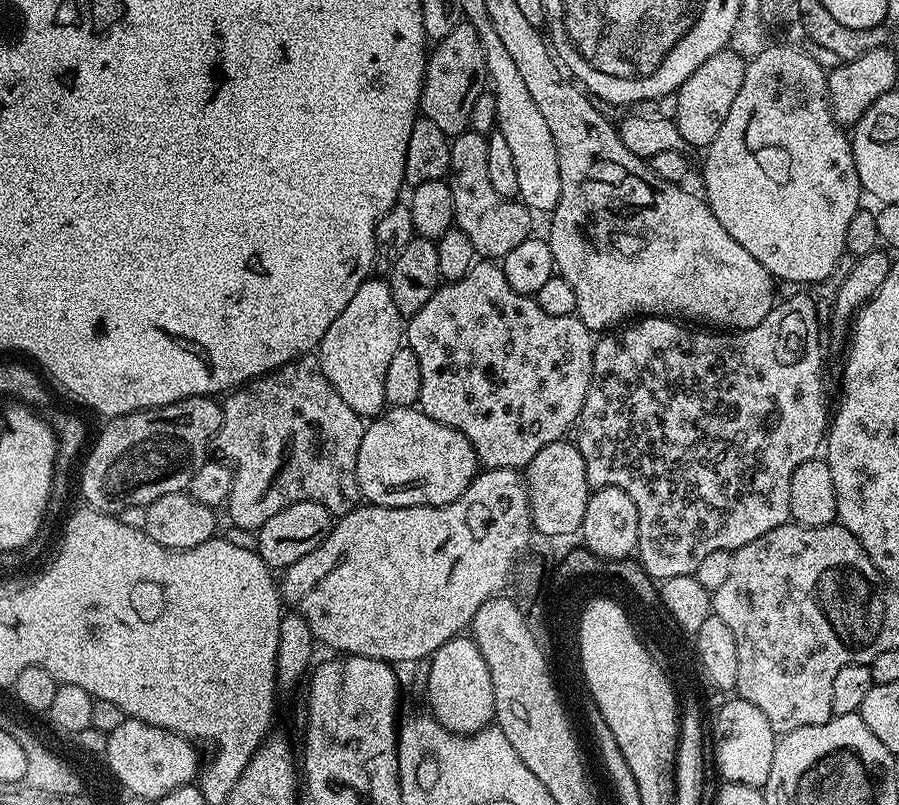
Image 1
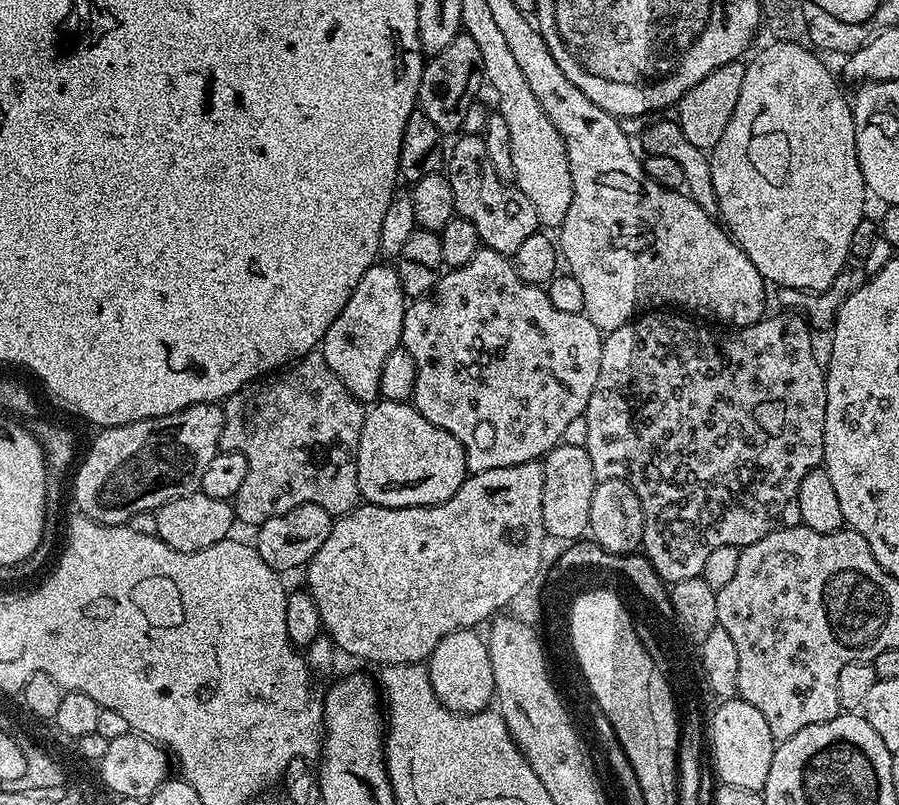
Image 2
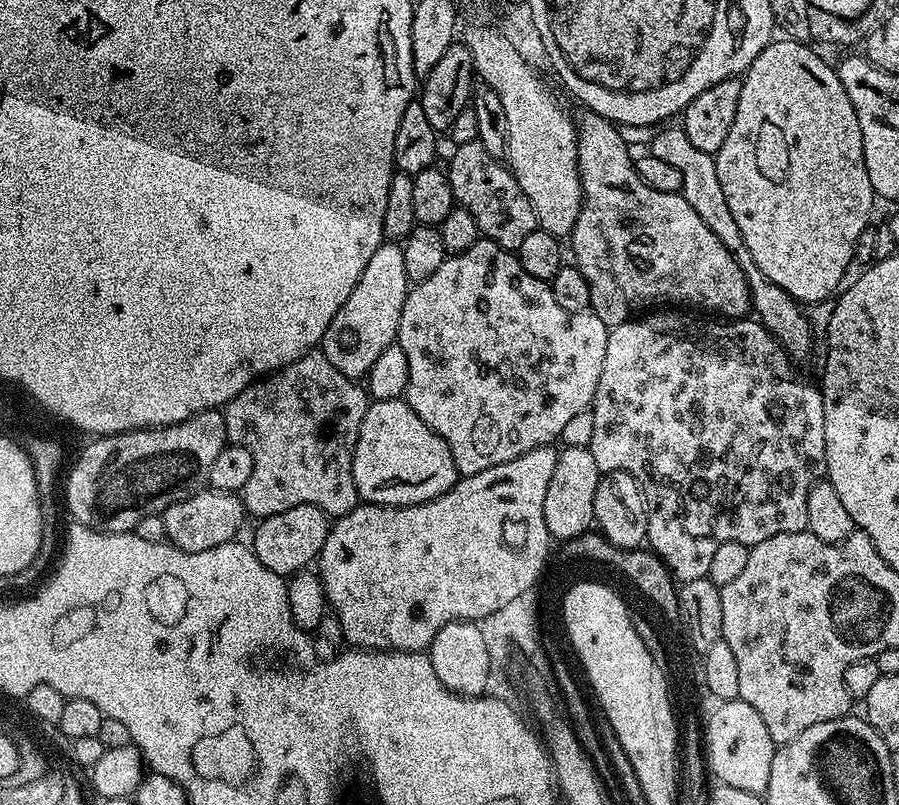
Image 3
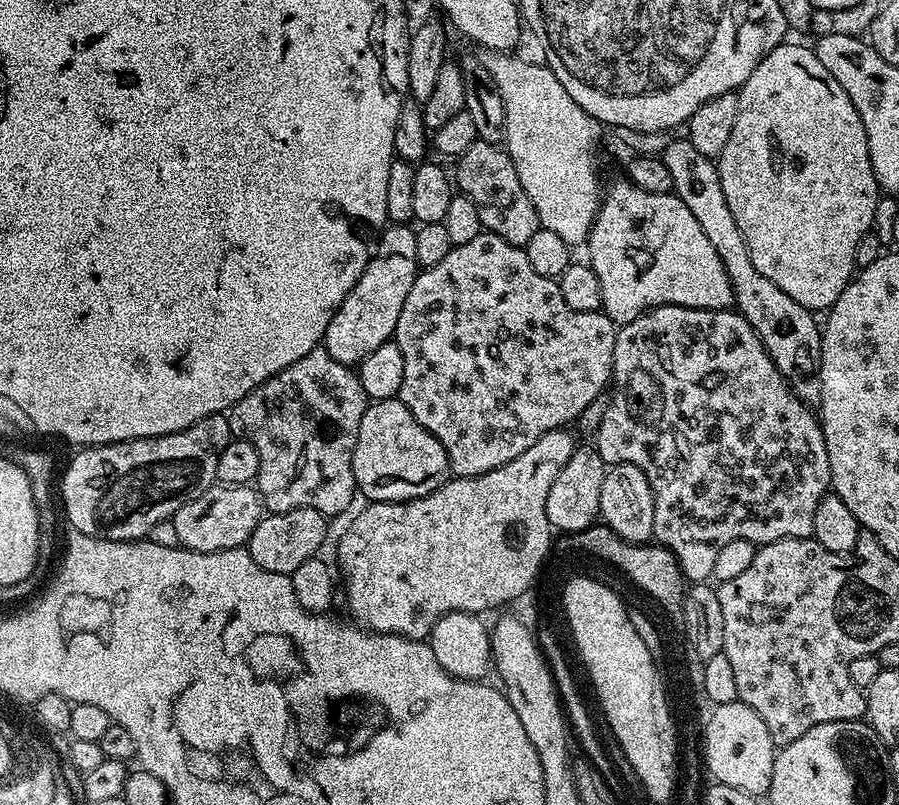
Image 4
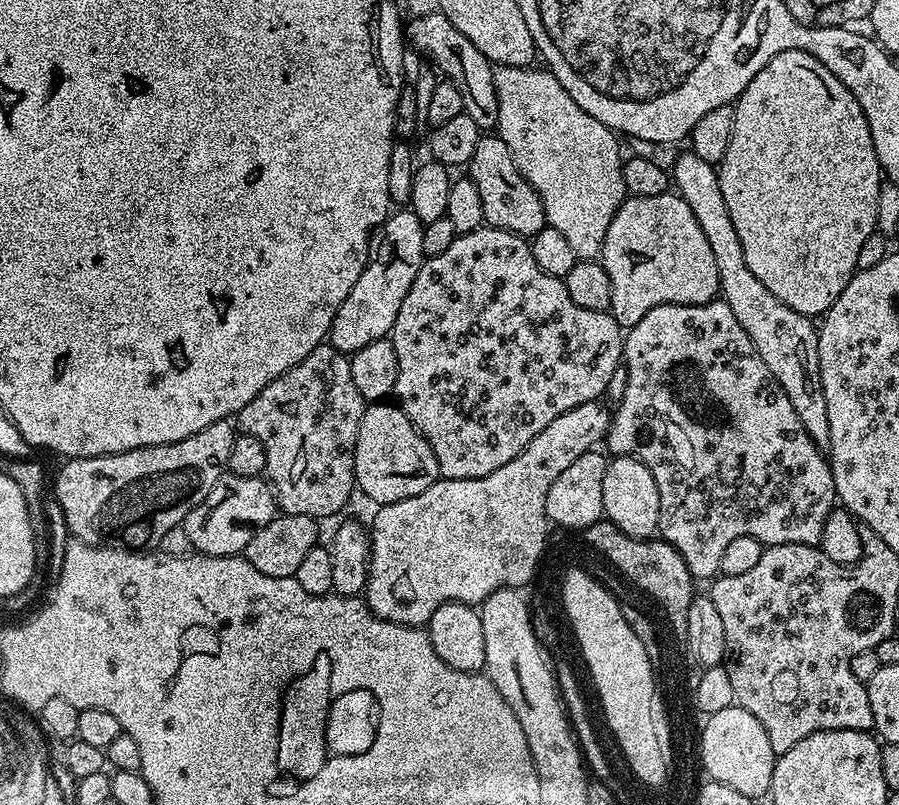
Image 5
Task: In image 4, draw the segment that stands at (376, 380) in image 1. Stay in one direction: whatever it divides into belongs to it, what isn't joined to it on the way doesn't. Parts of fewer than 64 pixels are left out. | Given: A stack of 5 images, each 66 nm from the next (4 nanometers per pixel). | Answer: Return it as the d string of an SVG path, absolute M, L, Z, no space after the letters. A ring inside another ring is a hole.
M392 224L385 227L379 236L380 241L374 244L368 264L362 270L362 278L354 282L354 290L350 290L334 318L330 318L330 326L326 326L322 341L322 347L328 351L330 358L349 366L358 366L366 354L374 354L378 346L395 337L398 314L402 314L406 294L410 294L410 286L414 286L418 271L414 254L416 234L408 224Z

